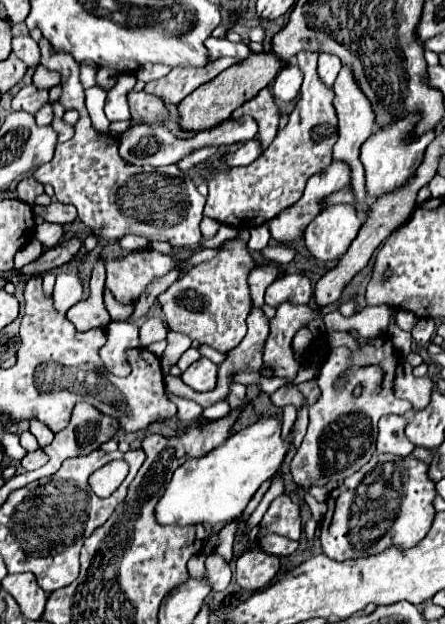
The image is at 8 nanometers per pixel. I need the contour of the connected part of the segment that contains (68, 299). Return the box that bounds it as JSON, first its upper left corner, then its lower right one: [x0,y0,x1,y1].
[52,275,82,313]

